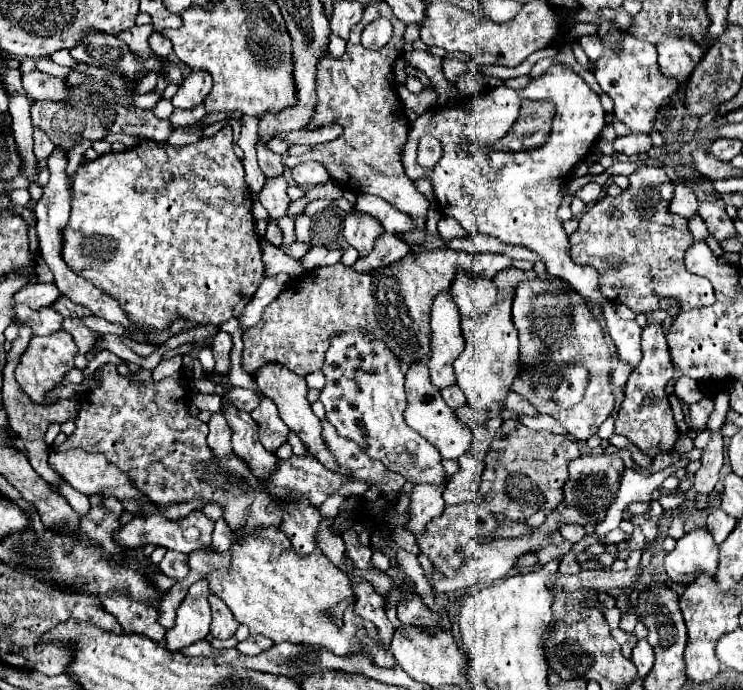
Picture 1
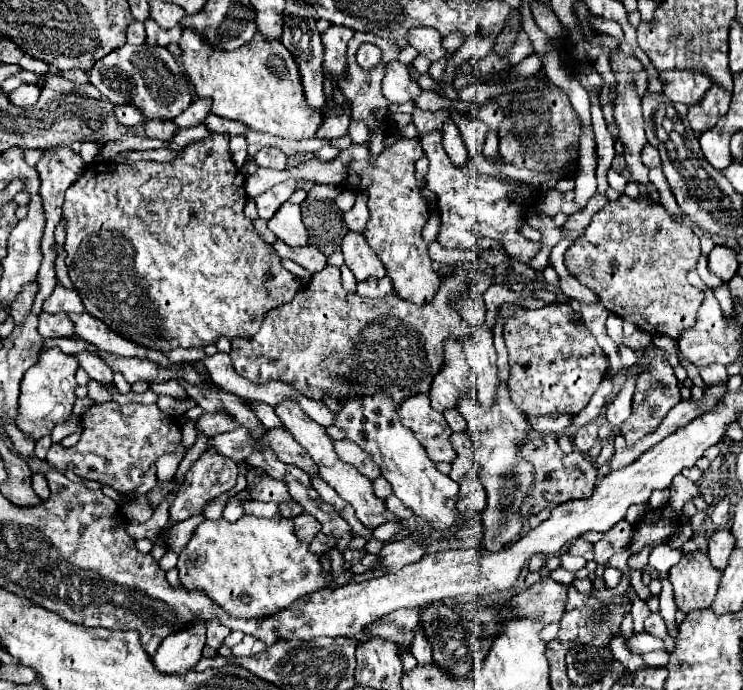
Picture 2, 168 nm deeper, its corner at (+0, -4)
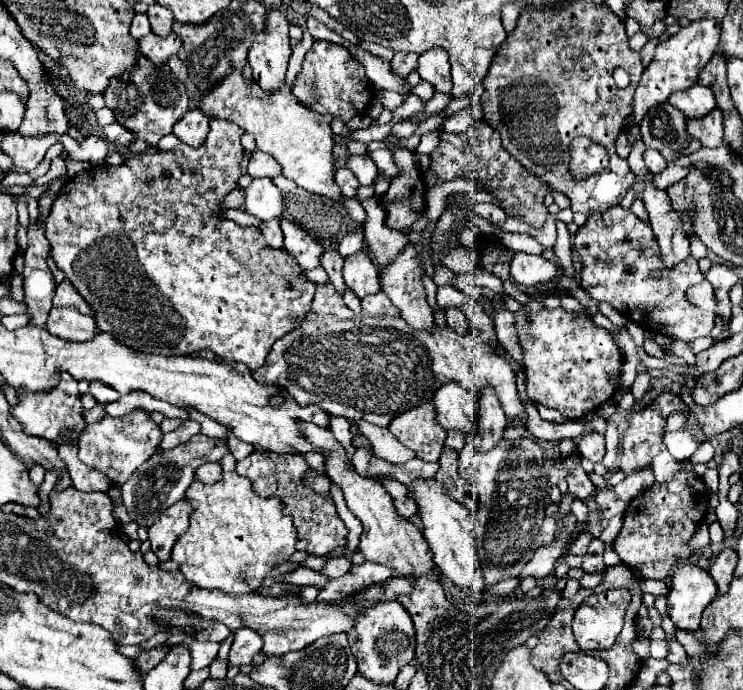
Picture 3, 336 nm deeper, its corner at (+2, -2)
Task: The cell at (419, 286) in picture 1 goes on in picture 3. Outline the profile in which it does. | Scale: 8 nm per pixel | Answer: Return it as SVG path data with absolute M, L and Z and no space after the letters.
M329 283L317 285L313 307L307 313L307 317L301 321L301 327L287 333L279 341L275 341L273 349L267 355L265 365L253 371L253 377L257 383L273 383L283 387L295 399L299 399L299 403L305 403L305 405L313 403L331 415L339 415L349 421L363 419L379 427L387 427L393 417L397 417L399 413L407 409L429 403L435 391L445 383L451 383L451 381L461 383L465 389L469 389L475 395L481 395L483 387L491 387L495 389L501 401L501 407L507 417L507 425L527 423L525 407L517 397L515 373L511 365L503 357L495 355L495 351L481 339L477 329L461 337L449 327L445 327L443 331L435 327L433 333L415 333L413 329L407 329L407 323L401 317L361 319L361 315L355 315L343 303L343 297L337 295Z

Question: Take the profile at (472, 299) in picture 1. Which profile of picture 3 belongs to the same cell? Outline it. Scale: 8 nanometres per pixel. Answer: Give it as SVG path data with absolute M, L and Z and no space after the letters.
M483 389L483 395L479 395L479 431L471 439L479 453L491 451L501 441L507 427L505 421L507 419L503 417L503 409L499 409L495 393L491 393L491 389Z

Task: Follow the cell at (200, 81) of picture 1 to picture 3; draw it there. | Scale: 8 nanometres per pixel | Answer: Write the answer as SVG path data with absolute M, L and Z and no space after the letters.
M191 109L183 115L181 121L175 123L173 127L173 135L191 147L199 147L203 145L205 137L209 133L209 117L201 111L201 109Z

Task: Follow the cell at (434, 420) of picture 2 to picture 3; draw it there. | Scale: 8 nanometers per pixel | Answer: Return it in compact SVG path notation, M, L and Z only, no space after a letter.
M433 403L419 405L395 417L389 425L389 431L419 459L439 461L447 431L437 423L435 415L437 411Z

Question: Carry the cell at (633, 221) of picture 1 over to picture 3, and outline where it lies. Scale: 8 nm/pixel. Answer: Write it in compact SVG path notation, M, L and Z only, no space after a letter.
M615 207L607 213L593 213L583 227L575 233L573 247L577 255L581 257L583 269L581 269L581 287L597 301L611 303L617 311L625 313L625 317L637 325L641 325L645 331L661 333L679 341L693 341L697 337L707 337L711 329L715 327L717 315L707 313L703 309L695 309L685 299L685 291L703 281L703 273L697 267L697 259L691 255L687 261L679 263L675 269L665 269L659 261L659 245L655 241L655 235L651 233L651 225L639 221L631 211Z

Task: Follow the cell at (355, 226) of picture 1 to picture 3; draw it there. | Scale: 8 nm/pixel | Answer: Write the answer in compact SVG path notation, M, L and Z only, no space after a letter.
M357 251L357 253L349 255L349 257L345 257L343 277L345 277L347 287L359 299L363 299L367 295L375 295L375 293L381 291L377 269L375 269L371 259L363 251Z

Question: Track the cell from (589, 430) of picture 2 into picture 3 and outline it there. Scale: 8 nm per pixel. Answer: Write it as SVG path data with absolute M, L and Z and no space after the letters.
M587 433L579 441L579 453L581 457L589 461L601 461L605 455L605 439L599 433Z

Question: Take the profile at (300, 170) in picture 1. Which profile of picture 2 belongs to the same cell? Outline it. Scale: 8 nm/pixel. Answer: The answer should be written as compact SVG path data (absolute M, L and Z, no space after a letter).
M287 179L271 189L267 189L265 193L261 193L259 197L255 197L255 203L257 203L257 211L259 211L259 217L261 219L271 219L273 213L289 199L289 195L297 189L297 181L295 179Z

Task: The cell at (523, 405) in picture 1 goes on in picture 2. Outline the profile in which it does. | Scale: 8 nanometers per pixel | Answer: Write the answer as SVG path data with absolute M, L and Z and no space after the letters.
M545 415L545 417L529 417L527 421L529 421L531 429L535 429L541 435L545 435L545 433L559 435L571 423L571 417L569 415Z

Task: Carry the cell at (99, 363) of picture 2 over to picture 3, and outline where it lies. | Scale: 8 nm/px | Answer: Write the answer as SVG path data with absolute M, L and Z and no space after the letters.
M93 381L91 383L91 395L97 403L101 405L107 405L107 403L113 403L113 401L119 401L119 393L111 387L107 387L105 383L99 383L99 381Z

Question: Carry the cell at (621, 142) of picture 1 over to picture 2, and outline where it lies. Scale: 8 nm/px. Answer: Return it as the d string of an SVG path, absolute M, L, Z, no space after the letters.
M647 143L645 147L643 147L643 151L641 151L641 161L643 161L643 165L645 167L657 167L659 163L661 163L661 159L659 159L659 151L651 145L651 143Z

